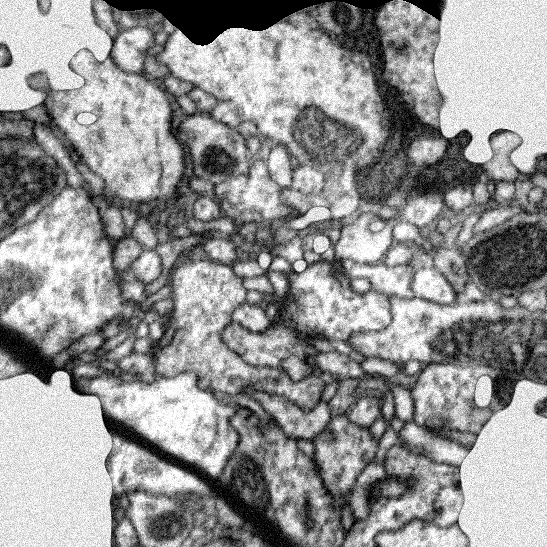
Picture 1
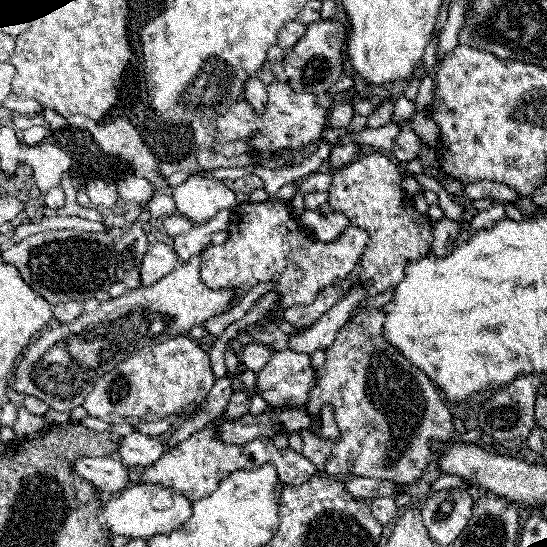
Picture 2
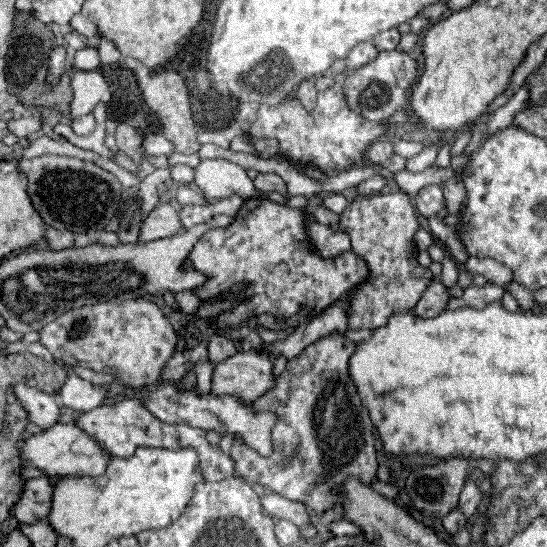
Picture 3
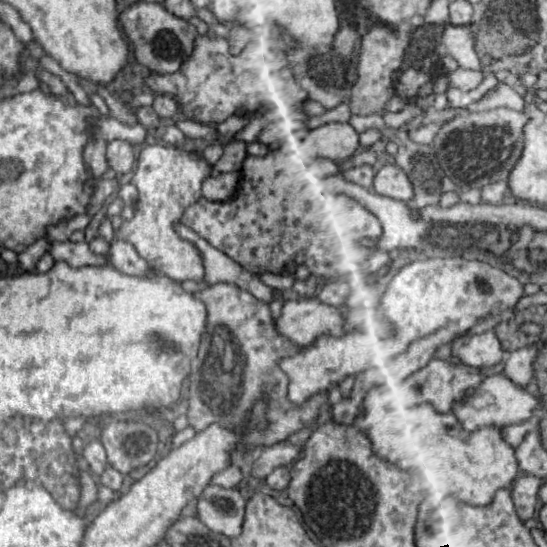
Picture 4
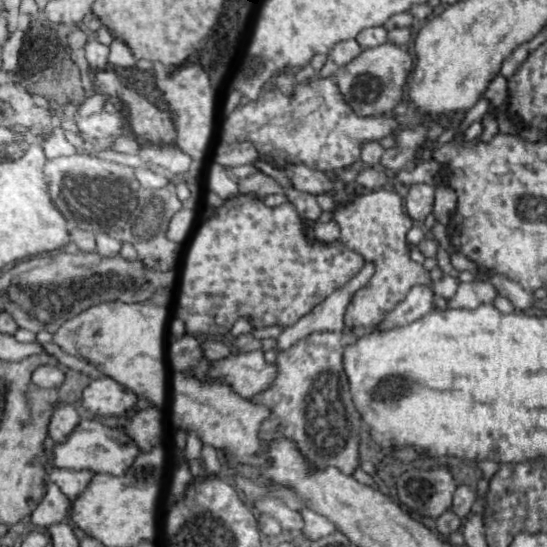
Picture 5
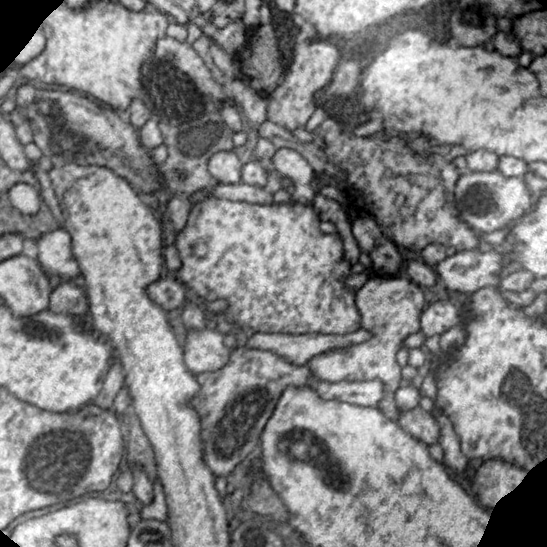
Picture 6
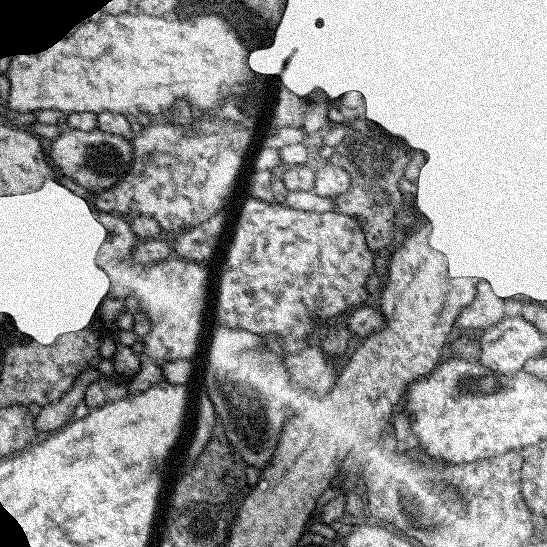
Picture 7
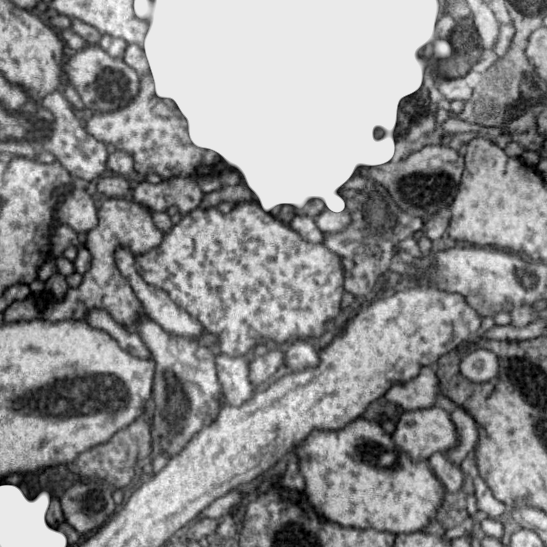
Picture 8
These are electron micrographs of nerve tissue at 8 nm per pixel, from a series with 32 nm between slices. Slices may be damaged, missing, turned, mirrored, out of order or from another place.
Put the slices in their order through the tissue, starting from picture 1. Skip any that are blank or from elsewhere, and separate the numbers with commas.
1, 2, 3, 4, 5, 6, 7, 8

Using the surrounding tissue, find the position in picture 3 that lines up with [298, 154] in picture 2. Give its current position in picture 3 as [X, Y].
[326, 170]

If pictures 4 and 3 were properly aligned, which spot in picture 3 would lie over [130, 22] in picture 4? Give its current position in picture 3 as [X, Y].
[412, 68]

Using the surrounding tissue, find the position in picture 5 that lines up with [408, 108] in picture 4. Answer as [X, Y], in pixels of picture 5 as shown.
[163, 152]

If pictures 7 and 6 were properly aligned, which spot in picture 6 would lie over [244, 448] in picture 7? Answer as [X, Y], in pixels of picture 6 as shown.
[234, 453]

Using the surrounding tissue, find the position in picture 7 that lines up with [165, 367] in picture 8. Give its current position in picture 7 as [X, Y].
[215, 374]

